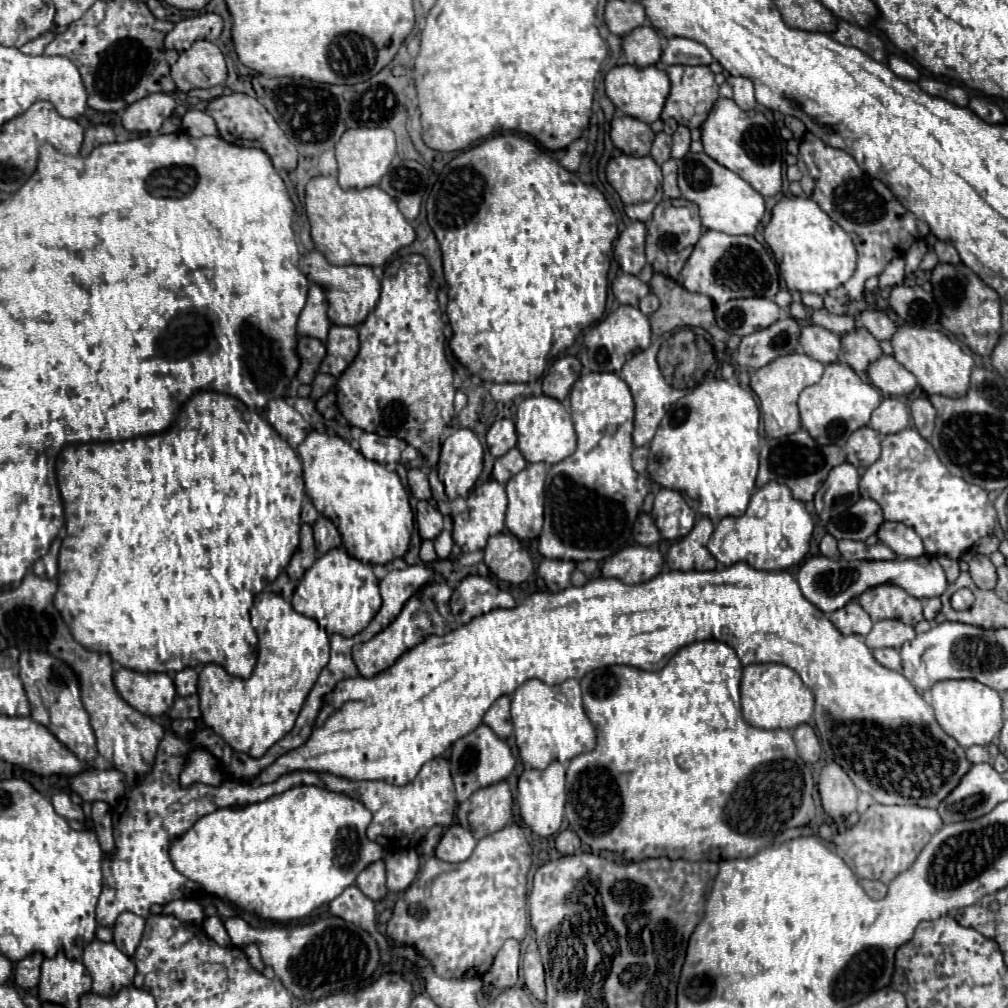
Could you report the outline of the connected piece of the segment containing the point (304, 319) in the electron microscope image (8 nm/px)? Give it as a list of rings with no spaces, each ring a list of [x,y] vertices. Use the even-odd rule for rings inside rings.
[[[310,284],[308,300],[300,312],[298,326],[296,326],[298,334],[300,336],[312,336],[312,338],[326,342],[328,328],[330,328],[330,320],[328,320],[326,310],[328,310],[328,302],[326,302],[324,290],[316,284]]]

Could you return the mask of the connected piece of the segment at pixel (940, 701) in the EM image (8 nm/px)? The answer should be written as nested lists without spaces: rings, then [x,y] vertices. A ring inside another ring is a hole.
[[[964,678],[964,680],[936,682],[936,686],[932,686],[930,690],[930,696],[940,728],[948,736],[952,736],[962,748],[970,748],[974,744],[988,746],[998,738],[1002,728],[1002,702],[996,690],[972,678]]]

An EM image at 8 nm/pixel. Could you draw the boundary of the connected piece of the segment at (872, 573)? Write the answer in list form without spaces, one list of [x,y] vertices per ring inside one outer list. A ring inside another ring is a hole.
[[[812,556],[804,562],[796,580],[800,584],[804,598],[808,598],[808,602],[812,602],[824,614],[830,614],[830,612],[846,606],[852,598],[866,592],[870,586],[878,586],[878,584],[886,584],[886,582],[902,586],[914,598],[940,596],[948,586],[944,568],[938,564],[938,560],[934,556],[896,558],[892,562],[860,562],[860,560],[836,562],[826,556]]]

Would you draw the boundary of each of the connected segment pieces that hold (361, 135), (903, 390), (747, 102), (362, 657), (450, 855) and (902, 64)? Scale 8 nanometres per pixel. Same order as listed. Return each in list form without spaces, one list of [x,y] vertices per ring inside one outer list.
[[[348,128],[336,144],[338,182],[342,190],[376,186],[396,156],[394,132],[390,128]]]
[[[886,354],[868,366],[868,380],[886,396],[906,396],[916,388],[916,376]]]
[[[728,76],[726,82],[732,86],[734,90],[734,102],[742,108],[742,110],[754,110],[756,98],[754,98],[754,86],[748,78],[744,76]]]
[[[432,582],[432,584],[424,586],[422,590],[418,590],[406,602],[406,606],[398,614],[398,618],[388,628],[384,628],[382,632],[378,632],[368,642],[356,644],[352,648],[352,658],[354,658],[354,664],[356,664],[358,672],[360,672],[360,676],[372,678],[372,676],[380,674],[382,670],[390,668],[406,650],[414,648],[416,644],[420,644],[430,634],[444,636],[444,634],[452,632],[456,628],[456,622],[454,622],[454,618],[450,614],[450,608],[448,608],[450,596],[452,596],[452,588],[446,586],[444,582]]]
[[[452,824],[444,830],[438,846],[436,856],[444,862],[464,862],[476,848],[476,840],[470,830],[464,830],[460,824]]]
[[[890,56],[888,58],[888,66],[892,66],[892,72],[896,76],[900,76],[900,78],[906,78],[906,80],[912,80],[912,82],[916,82],[920,78],[918,70],[910,62],[900,58],[900,56]]]

